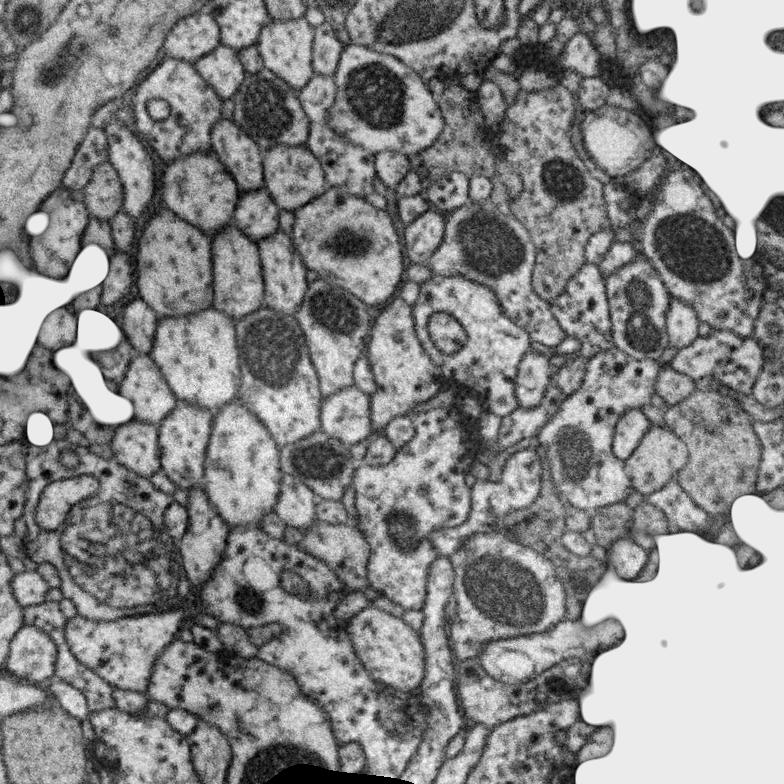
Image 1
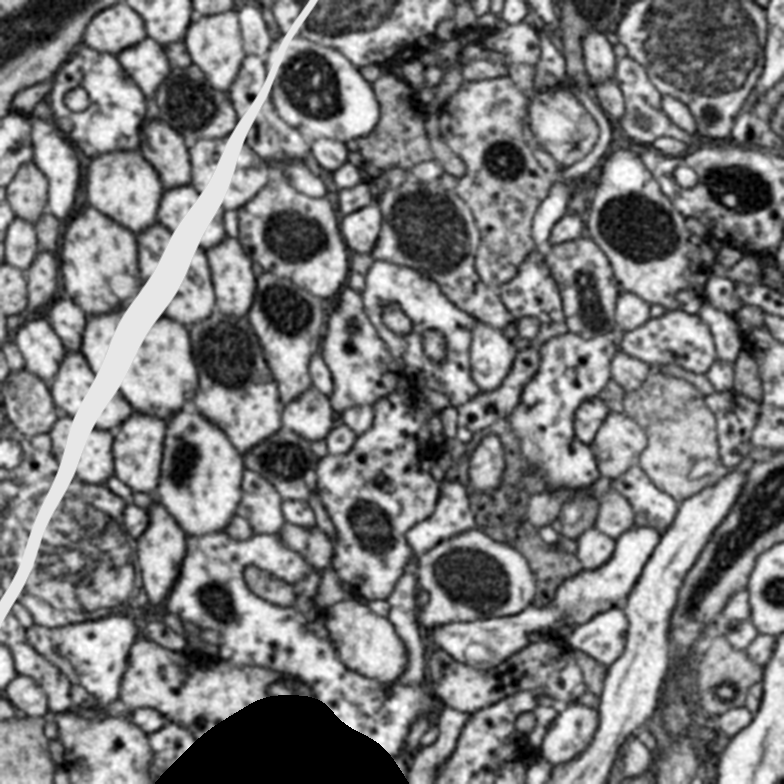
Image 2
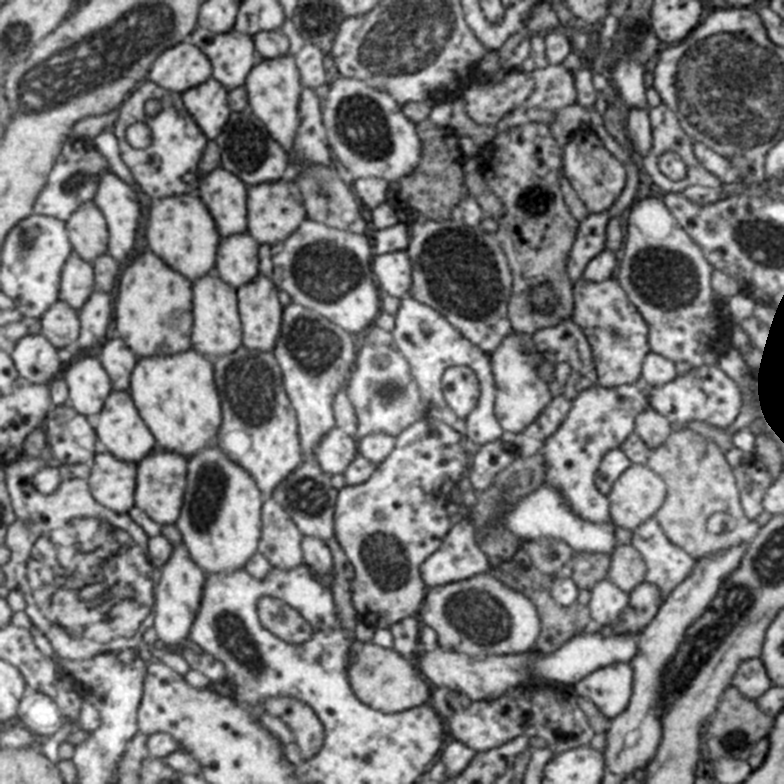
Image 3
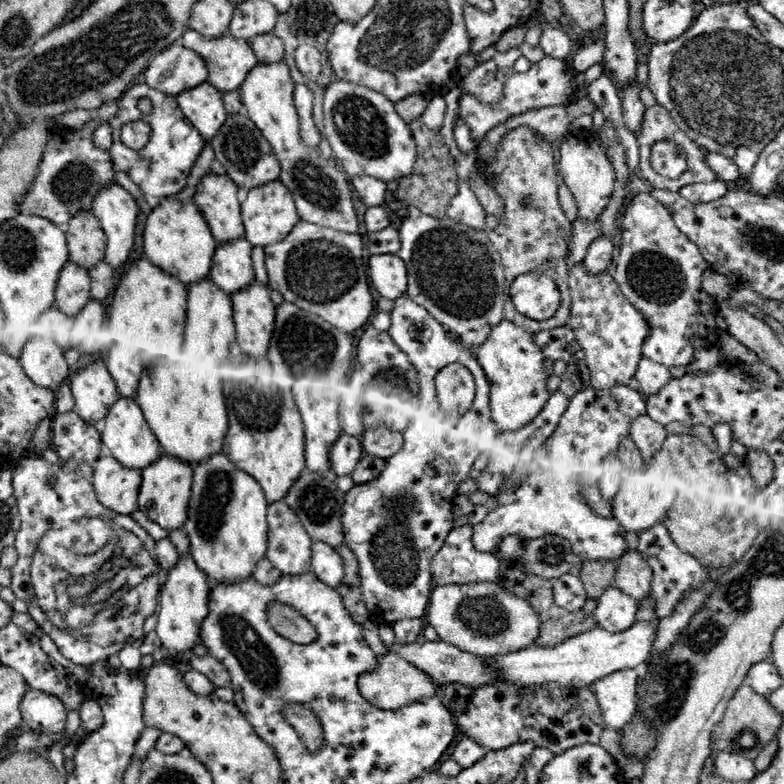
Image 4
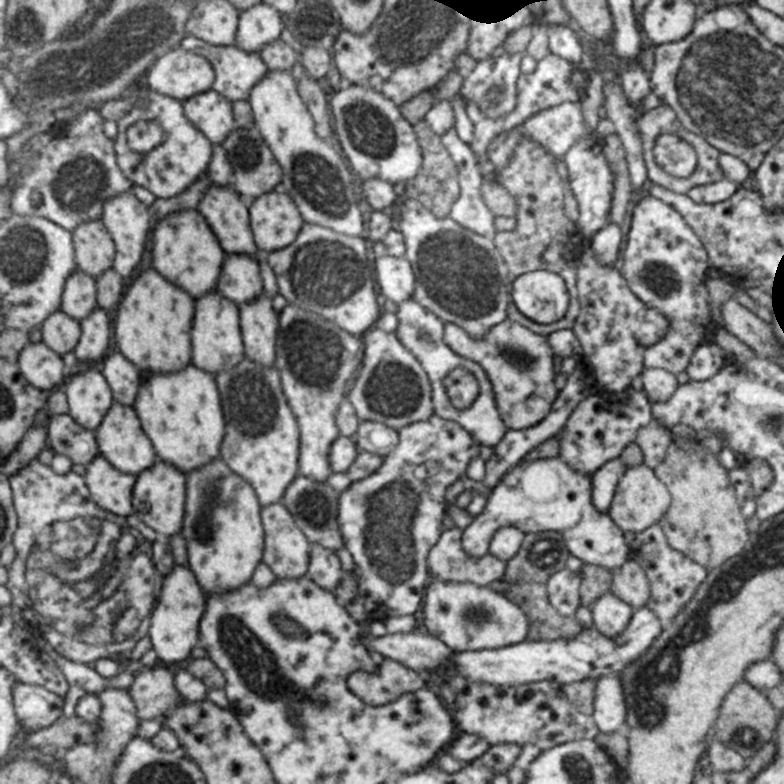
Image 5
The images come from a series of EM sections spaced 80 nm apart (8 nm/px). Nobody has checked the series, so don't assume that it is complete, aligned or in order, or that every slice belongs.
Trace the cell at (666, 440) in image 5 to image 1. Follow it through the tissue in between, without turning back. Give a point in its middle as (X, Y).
(673, 387)

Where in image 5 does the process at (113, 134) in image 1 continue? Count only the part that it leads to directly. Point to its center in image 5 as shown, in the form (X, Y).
(128, 220)

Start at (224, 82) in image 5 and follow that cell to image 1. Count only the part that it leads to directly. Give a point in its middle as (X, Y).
(240, 18)

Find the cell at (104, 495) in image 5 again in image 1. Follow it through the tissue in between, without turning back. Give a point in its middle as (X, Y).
(136, 447)

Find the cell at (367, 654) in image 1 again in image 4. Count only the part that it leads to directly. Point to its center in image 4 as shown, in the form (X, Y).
(397, 683)

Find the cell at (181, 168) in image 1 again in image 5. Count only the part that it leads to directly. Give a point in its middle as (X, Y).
(185, 251)

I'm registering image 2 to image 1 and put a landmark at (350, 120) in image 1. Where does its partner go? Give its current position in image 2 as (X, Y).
(286, 110)

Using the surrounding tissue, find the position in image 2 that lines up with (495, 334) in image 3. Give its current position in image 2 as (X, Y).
(464, 290)

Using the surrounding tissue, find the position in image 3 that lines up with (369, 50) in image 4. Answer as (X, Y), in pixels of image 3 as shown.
(375, 51)

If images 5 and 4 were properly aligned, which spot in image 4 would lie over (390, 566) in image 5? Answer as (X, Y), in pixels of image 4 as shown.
(396, 567)

